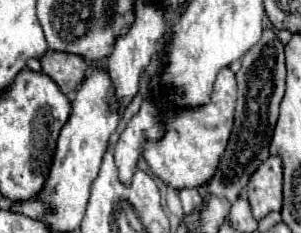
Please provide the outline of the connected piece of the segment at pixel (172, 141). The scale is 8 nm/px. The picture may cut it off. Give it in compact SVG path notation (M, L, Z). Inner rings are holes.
M230 68L218 72L212 102L196 110L170 112L166 116L166 134L158 142L144 144L144 158L166 186L174 190L182 188L200 188L214 178L218 164L224 156L232 126L234 126L234 106L236 106L236 78Z

